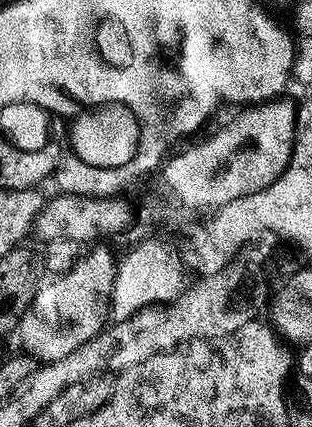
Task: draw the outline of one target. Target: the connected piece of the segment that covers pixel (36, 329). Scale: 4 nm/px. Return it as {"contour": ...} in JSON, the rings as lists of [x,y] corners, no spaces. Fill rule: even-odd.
{"contour":[[[96,248],[93,252],[85,251],[70,271],[51,281],[53,284],[41,283],[34,294],[34,302],[30,302],[18,325],[23,351],[40,362],[66,358],[66,354],[88,344],[90,338],[104,331],[110,320],[117,263],[117,257],[112,257],[106,249]]]}

